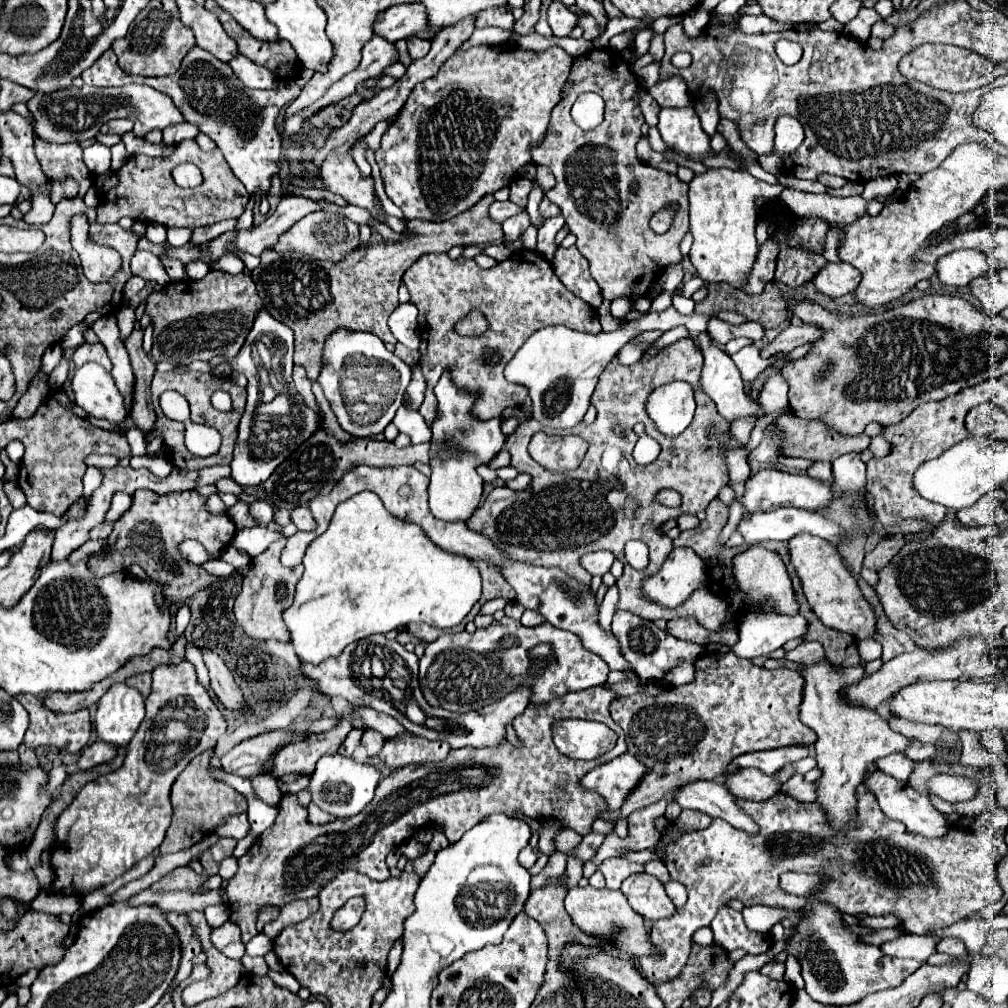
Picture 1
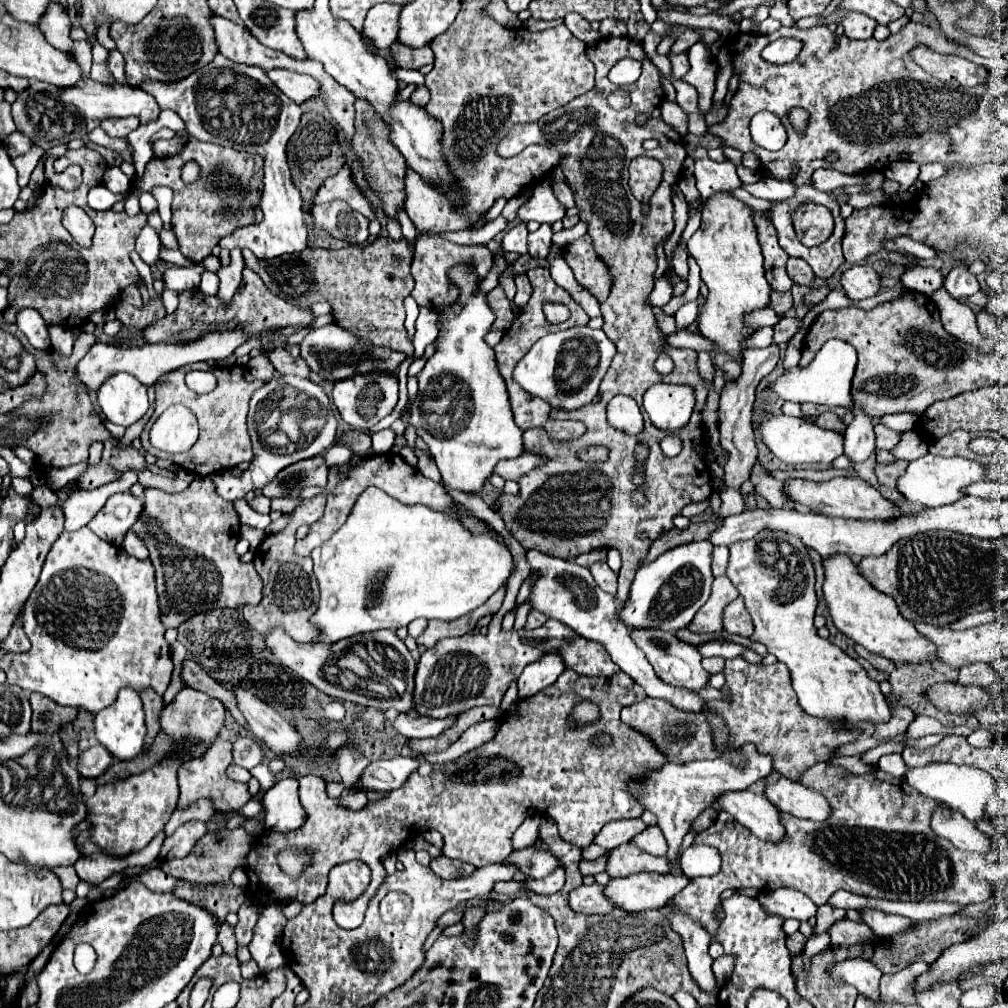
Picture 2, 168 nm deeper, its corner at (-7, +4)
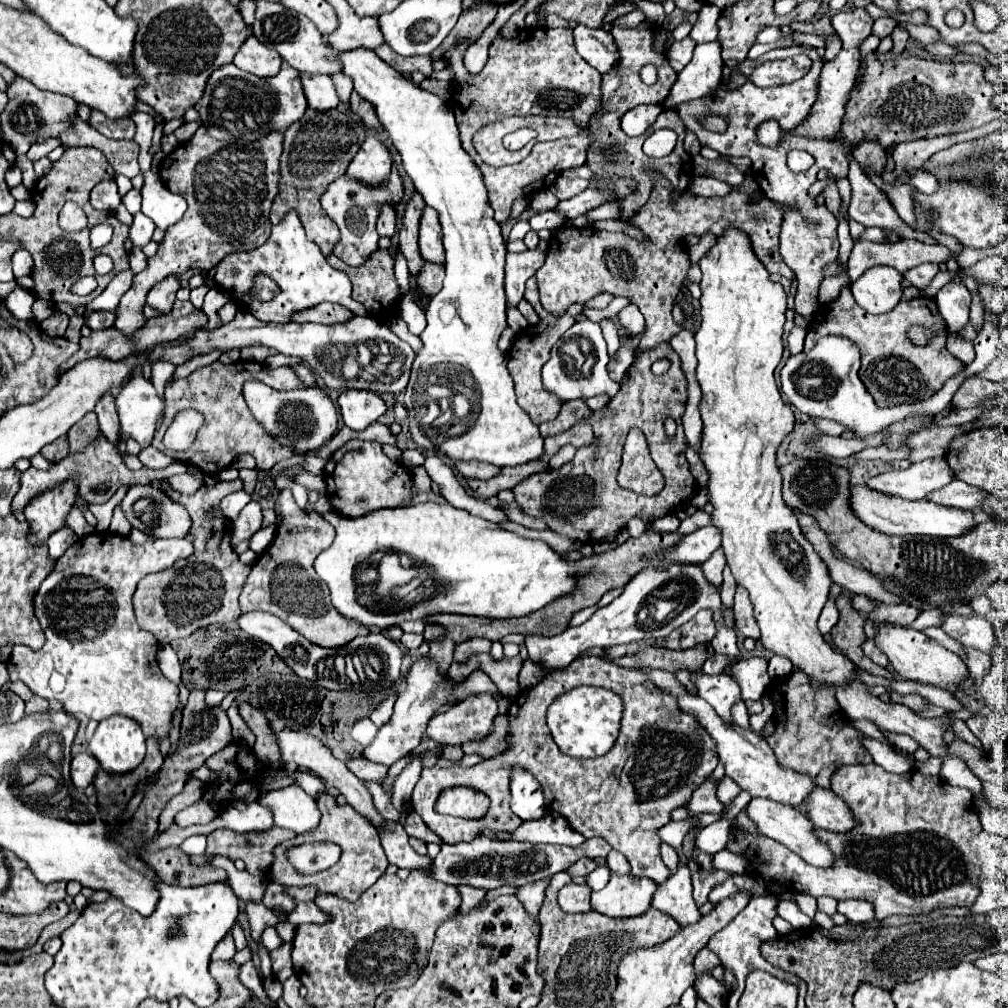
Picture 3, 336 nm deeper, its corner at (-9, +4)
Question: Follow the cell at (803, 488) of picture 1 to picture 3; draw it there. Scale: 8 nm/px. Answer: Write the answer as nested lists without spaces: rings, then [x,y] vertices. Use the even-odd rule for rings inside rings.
[[[856,486],[852,488],[852,498],[850,506],[858,518],[868,524],[870,528],[876,528],[884,534],[894,534],[894,536],[936,536],[936,538],[956,538],[966,532],[970,532],[976,526],[974,512],[970,510],[960,510],[960,508],[948,508],[948,506],[938,506],[928,500],[898,500],[894,496],[882,496],[880,492],[870,492],[866,486]]]

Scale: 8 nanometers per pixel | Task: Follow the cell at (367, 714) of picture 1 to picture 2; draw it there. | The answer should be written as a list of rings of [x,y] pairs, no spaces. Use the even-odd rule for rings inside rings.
[[[398,714],[398,718],[392,720],[392,726],[398,734],[406,738],[430,738],[438,736],[444,728],[450,728],[454,724],[454,716],[436,720],[428,716],[412,716],[412,714]]]

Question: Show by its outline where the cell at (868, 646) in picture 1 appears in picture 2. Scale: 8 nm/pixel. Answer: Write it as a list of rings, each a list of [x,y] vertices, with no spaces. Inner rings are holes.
[[[856,646],[856,652],[858,652],[862,658],[866,658],[866,660],[868,660],[876,670],[880,670],[880,672],[886,672],[888,666],[890,666],[890,660],[888,660],[888,658],[880,656],[880,654],[874,654],[874,652],[870,652],[870,650],[862,648],[862,646]]]

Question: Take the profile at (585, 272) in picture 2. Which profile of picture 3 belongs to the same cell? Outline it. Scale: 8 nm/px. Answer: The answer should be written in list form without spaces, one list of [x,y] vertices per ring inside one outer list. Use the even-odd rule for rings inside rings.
[[[748,174],[742,186],[734,188],[722,198],[702,198],[690,192],[682,192],[680,198],[672,200],[672,186],[666,184],[666,180],[660,180],[658,184],[654,184],[654,192],[650,194],[648,202],[636,212],[636,216],[628,218],[628,222],[632,222],[646,236],[646,242],[630,238],[624,232],[606,232],[576,226],[558,228],[550,238],[548,254],[542,268],[534,275],[538,278],[542,306],[548,312],[558,314],[574,302],[584,304],[600,290],[610,292],[612,296],[630,298],[630,302],[644,312],[648,324],[640,338],[640,350],[652,350],[662,342],[670,342],[670,338],[682,330],[674,322],[672,304],[682,288],[682,282],[686,280],[686,272],[690,266],[684,238],[688,234],[700,236],[704,232],[714,232],[716,236],[722,236],[730,226],[746,232],[756,258],[766,266],[770,274],[794,278],[778,252],[778,234],[784,208],[766,200],[764,196],[762,200],[758,200],[758,204],[752,204],[754,192],[758,192],[758,184],[754,182],[754,176]]]

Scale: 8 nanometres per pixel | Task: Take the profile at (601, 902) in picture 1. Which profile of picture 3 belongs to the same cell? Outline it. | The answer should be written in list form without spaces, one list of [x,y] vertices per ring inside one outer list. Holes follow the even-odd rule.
[[[568,884],[558,892],[558,904],[564,912],[588,912],[590,908],[590,886]]]

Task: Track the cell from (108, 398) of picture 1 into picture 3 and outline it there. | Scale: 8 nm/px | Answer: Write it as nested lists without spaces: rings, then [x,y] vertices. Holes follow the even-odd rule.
[[[136,374],[116,396],[116,410],[124,436],[148,448],[156,434],[156,422],[164,416],[164,402],[154,384]]]

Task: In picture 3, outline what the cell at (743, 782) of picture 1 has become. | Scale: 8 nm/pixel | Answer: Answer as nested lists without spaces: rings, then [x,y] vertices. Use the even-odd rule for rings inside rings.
[[[816,788],[810,804],[804,810],[816,828],[824,828],[830,832],[850,832],[856,826],[856,818],[850,812],[848,804],[838,798],[832,790]]]

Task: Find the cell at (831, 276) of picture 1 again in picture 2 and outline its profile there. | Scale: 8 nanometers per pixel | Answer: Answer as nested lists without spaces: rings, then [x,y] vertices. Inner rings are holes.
[[[868,264],[852,266],[842,272],[840,284],[850,300],[864,300],[864,298],[872,298],[874,294],[878,294],[880,276]]]

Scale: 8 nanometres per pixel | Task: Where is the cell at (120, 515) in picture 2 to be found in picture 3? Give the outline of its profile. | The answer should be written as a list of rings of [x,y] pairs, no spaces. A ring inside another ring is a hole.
[[[136,484],[124,496],[122,508],[124,508],[128,520],[134,524],[134,528],[138,528],[140,532],[144,532],[144,534],[148,534],[152,538],[186,538],[190,534],[192,518],[190,518],[188,510],[182,504],[174,502],[172,498],[168,498],[162,492],[162,488]],[[156,516],[158,516],[158,522],[156,522]]]

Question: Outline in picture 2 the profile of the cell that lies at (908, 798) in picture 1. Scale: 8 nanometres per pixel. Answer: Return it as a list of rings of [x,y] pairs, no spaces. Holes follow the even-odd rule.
[[[946,804],[934,808],[930,816],[930,826],[936,832],[936,836],[946,838],[960,850],[970,850],[980,854],[988,854],[992,850],[990,838],[984,836],[970,820],[960,816],[960,812],[948,808]]]

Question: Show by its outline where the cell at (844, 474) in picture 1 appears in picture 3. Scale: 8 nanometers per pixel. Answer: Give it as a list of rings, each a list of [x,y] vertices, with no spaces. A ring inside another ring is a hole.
[[[986,314],[984,328],[974,340],[974,348],[978,350],[976,360],[970,366],[966,366],[960,374],[952,376],[952,380],[948,380],[944,384],[944,388],[936,396],[932,396],[932,398],[928,398],[924,402],[914,402],[914,404],[906,404],[906,406],[892,406],[892,408],[878,408],[874,398],[872,398],[872,394],[866,390],[866,386],[862,384],[862,380],[858,376],[860,350],[858,350],[858,346],[854,342],[850,342],[850,340],[846,340],[842,336],[820,338],[810,352],[800,352],[800,354],[790,356],[786,366],[780,372],[782,392],[786,394],[790,404],[794,408],[798,408],[800,412],[804,412],[808,416],[828,418],[828,420],[840,422],[840,424],[852,428],[856,438],[870,436],[870,432],[878,432],[878,428],[886,428],[886,426],[890,426],[890,424],[894,424],[898,420],[904,420],[906,416],[912,416],[912,414],[920,414],[920,416],[938,414],[946,406],[950,406],[952,396],[956,394],[960,384],[966,378],[970,378],[970,376],[978,374],[978,372],[982,372],[984,368],[988,368],[990,362],[994,360],[996,350],[1000,346],[1000,334],[998,332],[1000,330],[996,326],[996,316]]]

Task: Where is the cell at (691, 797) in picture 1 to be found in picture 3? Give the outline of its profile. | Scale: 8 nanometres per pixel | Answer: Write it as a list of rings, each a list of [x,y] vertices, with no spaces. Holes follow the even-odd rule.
[[[752,798],[748,804],[748,816],[756,822],[760,834],[784,844],[786,848],[790,848],[794,854],[802,856],[808,864],[816,866],[816,868],[832,868],[834,866],[834,854],[832,850],[816,836],[816,828],[812,824],[812,820],[800,812],[798,808],[790,808],[786,804],[774,802],[774,800],[766,800],[766,798]]]

